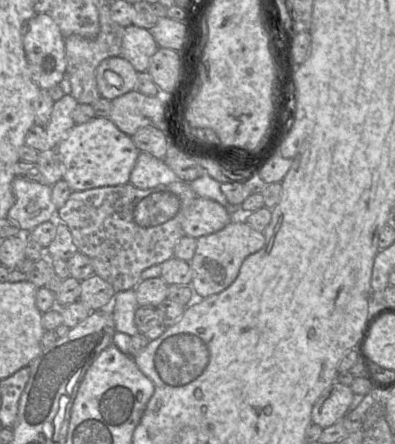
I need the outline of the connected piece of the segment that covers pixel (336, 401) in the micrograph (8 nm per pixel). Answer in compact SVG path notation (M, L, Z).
M333 383L312 409L311 421L321 428L329 427L346 416L354 397L350 386Z

